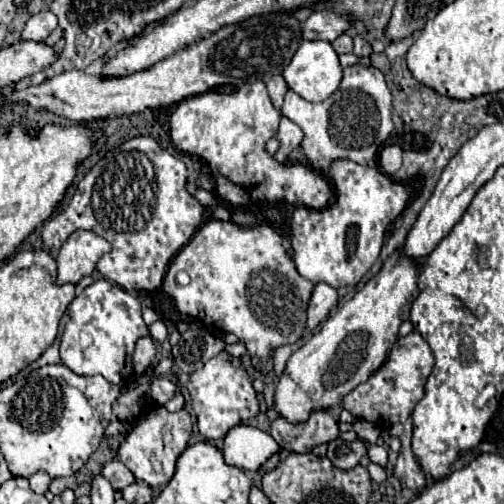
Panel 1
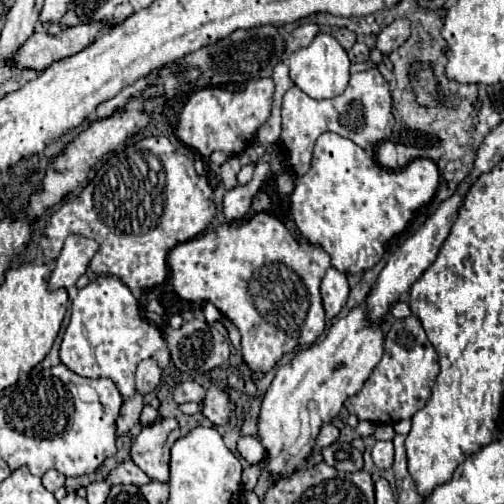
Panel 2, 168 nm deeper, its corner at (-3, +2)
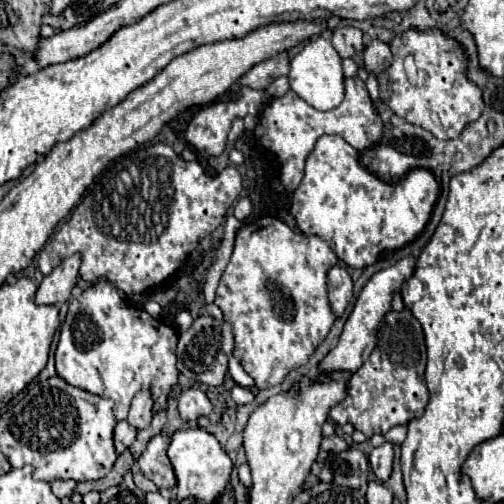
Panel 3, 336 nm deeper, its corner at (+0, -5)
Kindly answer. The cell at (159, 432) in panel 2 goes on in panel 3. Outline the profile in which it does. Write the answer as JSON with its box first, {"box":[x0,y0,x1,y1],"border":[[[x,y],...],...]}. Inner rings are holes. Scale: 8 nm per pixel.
{"box":[138,434,176,490],"border":[[[158,434],[148,442],[148,448],[138,458],[140,472],[148,480],[152,480],[160,490],[170,490],[176,486],[174,468],[166,456],[166,450],[168,450],[168,438]]]}

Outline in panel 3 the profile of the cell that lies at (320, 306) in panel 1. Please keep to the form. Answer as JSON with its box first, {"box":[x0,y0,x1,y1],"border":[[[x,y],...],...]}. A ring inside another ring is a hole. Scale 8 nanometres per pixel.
{"box":[328,264,352,316],"border":[[[336,264],[328,272],[328,298],[336,316],[342,316],[348,302],[352,300],[352,278],[344,266]]]}

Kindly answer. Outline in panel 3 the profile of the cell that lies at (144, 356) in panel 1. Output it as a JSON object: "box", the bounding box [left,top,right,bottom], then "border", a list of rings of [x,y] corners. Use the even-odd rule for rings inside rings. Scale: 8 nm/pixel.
{"box":[128,392,152,430],"border":[[[138,392],[132,400],[132,408],[128,414],[128,424],[136,430],[144,430],[152,420],[152,398],[150,392]]]}

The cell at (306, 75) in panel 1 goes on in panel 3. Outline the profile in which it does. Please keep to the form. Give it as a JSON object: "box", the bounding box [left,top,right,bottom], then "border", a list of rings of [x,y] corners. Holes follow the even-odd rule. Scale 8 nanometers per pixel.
{"box":[290,36,344,110],"border":[[[318,36],[310,40],[290,62],[290,88],[306,100],[316,110],[332,110],[344,100],[344,74],[342,74],[342,58],[334,50],[332,42],[326,36]]]}

